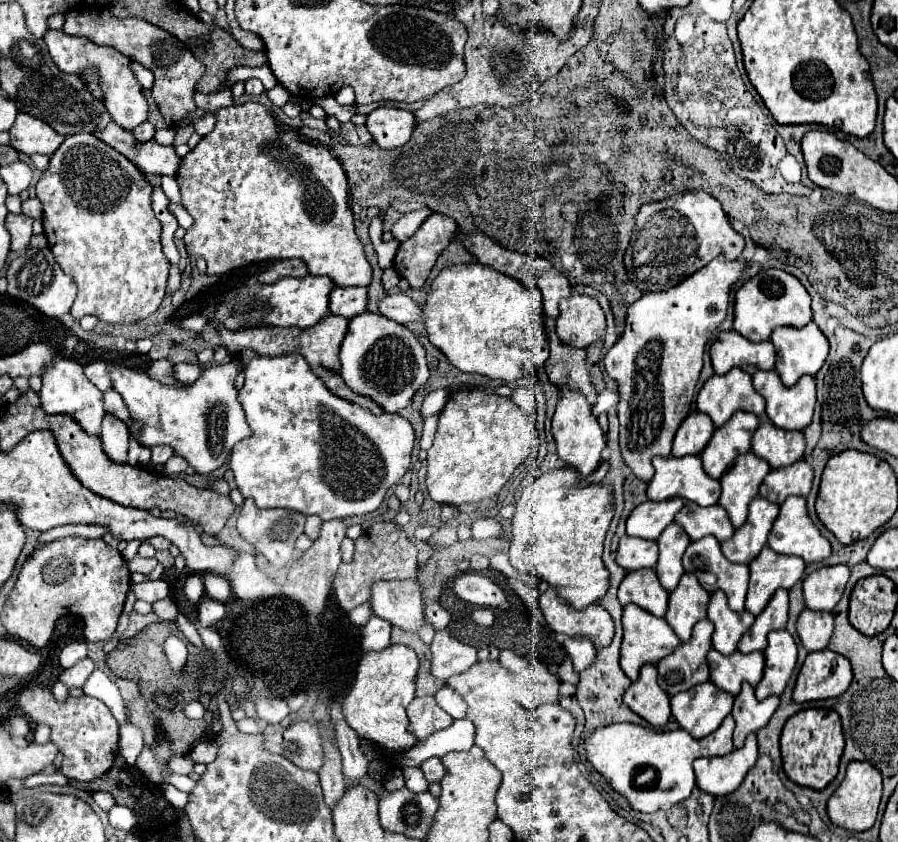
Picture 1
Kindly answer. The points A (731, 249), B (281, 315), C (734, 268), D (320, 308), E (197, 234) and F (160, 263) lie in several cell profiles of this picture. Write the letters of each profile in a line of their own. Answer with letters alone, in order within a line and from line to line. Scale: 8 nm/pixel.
A
B D
C
E
F

